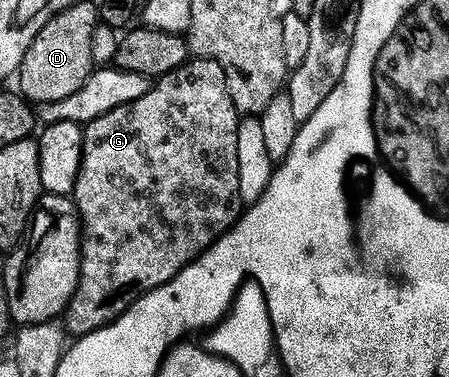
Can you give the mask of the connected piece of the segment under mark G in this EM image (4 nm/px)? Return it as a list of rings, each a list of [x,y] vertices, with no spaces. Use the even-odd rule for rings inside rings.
[[[192,57],[174,72],[157,78],[146,95],[142,95],[128,104],[123,104],[121,107],[114,107],[114,111],[106,111],[106,115],[98,115],[98,119],[87,122],[83,126],[82,163],[78,171],[78,179],[70,194],[82,226],[80,231],[80,274],[74,295],[62,314],[62,324],[73,338],[84,337],[87,333],[94,333],[98,329],[103,329],[105,325],[111,325],[116,318],[121,317],[136,302],[137,297],[142,297],[150,290],[174,279],[174,275],[178,275],[178,271],[185,269],[193,259],[200,256],[205,249],[209,249],[239,218],[242,212],[238,187],[238,127],[241,118],[241,114],[237,113],[234,103],[230,99],[224,68],[217,61]]]

